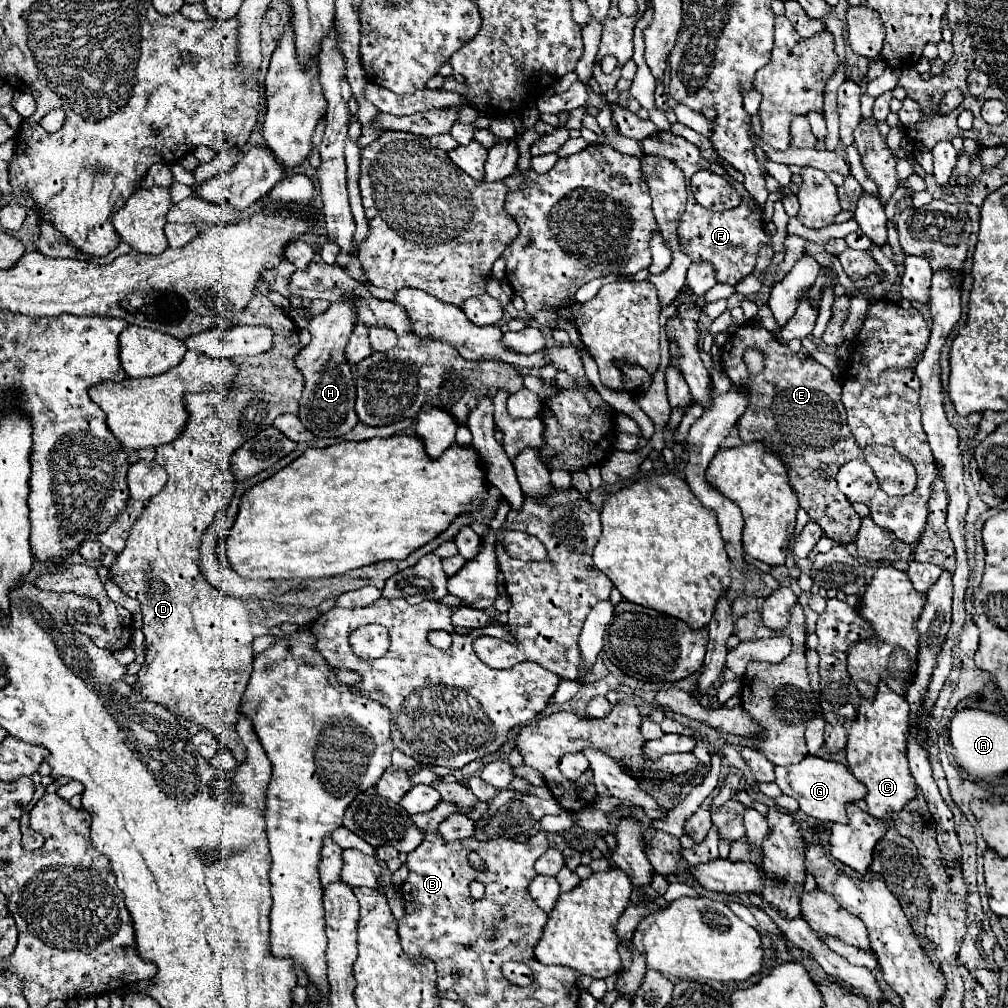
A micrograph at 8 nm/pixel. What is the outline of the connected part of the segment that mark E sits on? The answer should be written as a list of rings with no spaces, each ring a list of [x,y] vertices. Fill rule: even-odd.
[[[747,322],[739,326],[721,348],[721,368],[729,374],[731,384],[747,398],[747,410],[737,422],[741,440],[763,442],[781,456],[801,508],[805,508],[811,520],[823,526],[825,536],[833,538],[837,544],[853,542],[859,530],[859,514],[855,514],[835,480],[845,462],[855,458],[865,460],[873,468],[881,490],[889,496],[905,496],[913,492],[917,480],[915,468],[903,454],[897,454],[897,450],[889,446],[869,446],[867,450],[861,450],[855,444],[853,434],[849,438],[845,408],[841,406],[841,384],[831,370],[815,362],[811,356],[799,360],[795,352],[781,344],[763,326]],[[749,348],[757,348],[765,358],[765,366],[759,374],[751,374],[749,368],[745,368],[743,356]]]

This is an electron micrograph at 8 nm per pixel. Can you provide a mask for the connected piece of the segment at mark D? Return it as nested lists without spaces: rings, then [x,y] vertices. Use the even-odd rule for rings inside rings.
[[[259,290],[255,298],[247,304],[247,308],[235,316],[233,326],[257,324],[267,326],[275,334],[273,348],[253,358],[233,358],[237,366],[237,374],[227,396],[217,402],[217,392],[197,392],[185,394],[185,408],[189,412],[187,424],[177,440],[165,446],[157,446],[155,460],[165,468],[169,480],[163,490],[147,500],[143,514],[135,520],[125,550],[115,558],[111,566],[111,574],[115,576],[117,586],[131,598],[141,602],[143,612],[143,634],[147,642],[147,660],[138,673],[135,692],[141,694],[143,700],[163,704],[173,714],[181,714],[187,720],[201,724],[211,730],[223,748],[229,748],[237,762],[245,760],[245,748],[237,740],[235,722],[237,722],[237,704],[241,702],[251,670],[249,670],[249,650],[251,642],[257,636],[267,634],[271,628],[291,622],[297,626],[307,626],[319,618],[319,608],[305,606],[283,606],[265,600],[253,598],[231,598],[229,594],[221,594],[217,586],[209,584],[199,570],[199,546],[205,528],[213,522],[215,514],[219,514],[233,498],[235,478],[229,468],[231,454],[243,446],[257,432],[269,428],[273,420],[285,412],[299,412],[299,398],[303,392],[303,376],[295,366],[295,354],[301,350],[299,332],[295,328],[293,318],[289,318],[281,308],[277,308],[265,294]]]

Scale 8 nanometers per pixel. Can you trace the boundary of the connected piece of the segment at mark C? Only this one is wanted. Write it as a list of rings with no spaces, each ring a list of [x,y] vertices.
[[[879,682],[875,700],[861,700],[855,720],[847,720],[849,742],[845,746],[851,772],[867,786],[867,812],[875,818],[883,818],[889,812],[899,812],[907,800],[915,798],[915,782],[907,766],[905,746],[909,732],[909,702],[889,690],[885,682]]]

